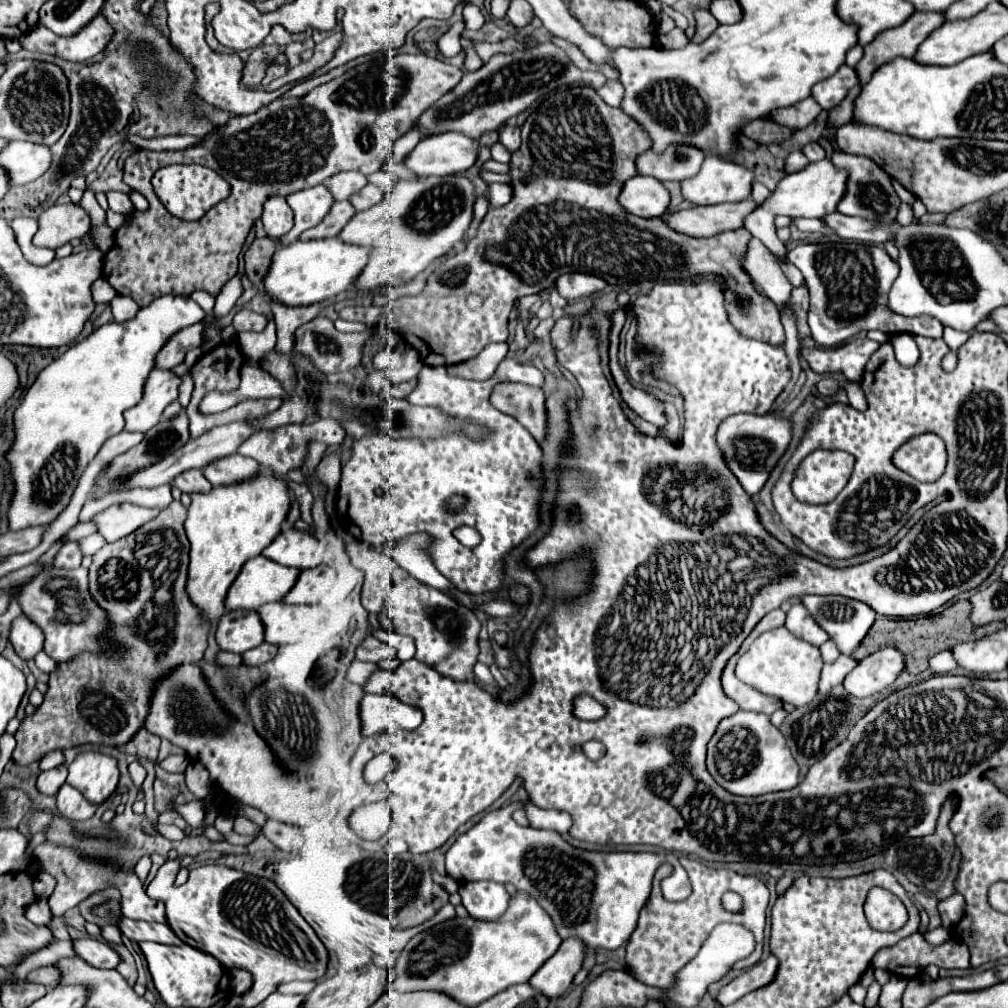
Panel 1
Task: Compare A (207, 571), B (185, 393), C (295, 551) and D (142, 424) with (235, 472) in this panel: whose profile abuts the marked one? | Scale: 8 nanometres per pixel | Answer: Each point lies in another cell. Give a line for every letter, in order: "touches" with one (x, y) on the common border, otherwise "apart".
A: touches (239, 481)
B: apart
C: apart
D: apart

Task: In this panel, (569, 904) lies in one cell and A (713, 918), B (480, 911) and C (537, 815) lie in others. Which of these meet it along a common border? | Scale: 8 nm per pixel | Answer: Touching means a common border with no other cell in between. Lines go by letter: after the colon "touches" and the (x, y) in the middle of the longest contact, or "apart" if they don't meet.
A: touches (663, 892)
B: touches (482, 880)
C: touches (543, 829)

